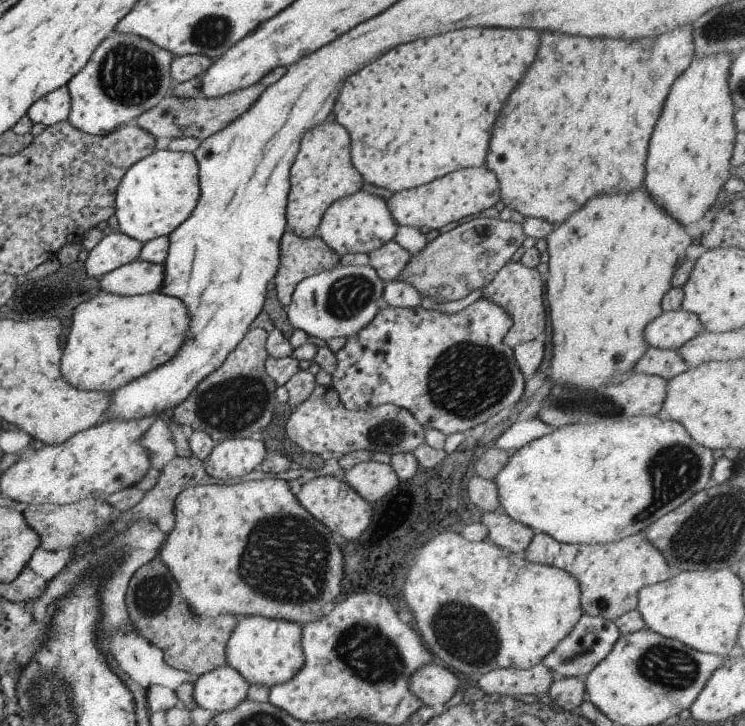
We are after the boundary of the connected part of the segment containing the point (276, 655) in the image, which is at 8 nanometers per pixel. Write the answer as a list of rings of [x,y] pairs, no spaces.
[[[257,615],[240,618],[226,642],[226,664],[250,684],[271,688],[287,682],[304,665],[300,636],[299,623]]]

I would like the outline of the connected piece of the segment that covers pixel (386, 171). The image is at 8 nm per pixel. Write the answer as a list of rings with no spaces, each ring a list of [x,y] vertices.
[[[467,28],[467,30],[453,30],[441,36],[433,36],[433,38],[422,38],[411,42],[411,44],[403,44],[397,46],[393,50],[389,50],[385,56],[373,60],[371,64],[367,64],[365,68],[361,68],[359,72],[355,72],[353,76],[349,76],[343,82],[343,88],[335,100],[333,106],[333,118],[337,124],[341,124],[351,138],[351,162],[353,168],[361,174],[361,178],[367,184],[373,186],[381,186],[391,190],[391,192],[399,192],[405,189],[418,187],[425,183],[431,182],[445,176],[449,172],[455,172],[459,168],[469,168],[469,166],[481,166],[485,162],[487,156],[487,144],[489,144],[489,130],[493,128],[493,122],[499,114],[499,110],[503,108],[503,104],[507,102],[509,94],[515,90],[515,86],[519,84],[519,80],[523,78],[523,72],[527,72],[527,68],[533,62],[533,56],[537,54],[539,48],[539,34],[533,30],[503,30],[503,28]]]

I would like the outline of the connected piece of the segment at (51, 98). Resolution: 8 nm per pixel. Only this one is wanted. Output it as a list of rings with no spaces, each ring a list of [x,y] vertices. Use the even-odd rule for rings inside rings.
[[[62,86],[52,90],[38,98],[29,106],[27,109],[26,115],[30,118],[32,123],[41,122],[41,124],[45,124],[45,126],[54,125],[55,123],[65,121],[67,115],[70,111],[70,96],[66,86]]]

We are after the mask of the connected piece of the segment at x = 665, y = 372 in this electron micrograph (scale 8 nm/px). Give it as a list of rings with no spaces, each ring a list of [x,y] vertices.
[[[649,347],[635,363],[633,372],[672,379],[688,368],[693,366],[687,366],[679,351]]]

